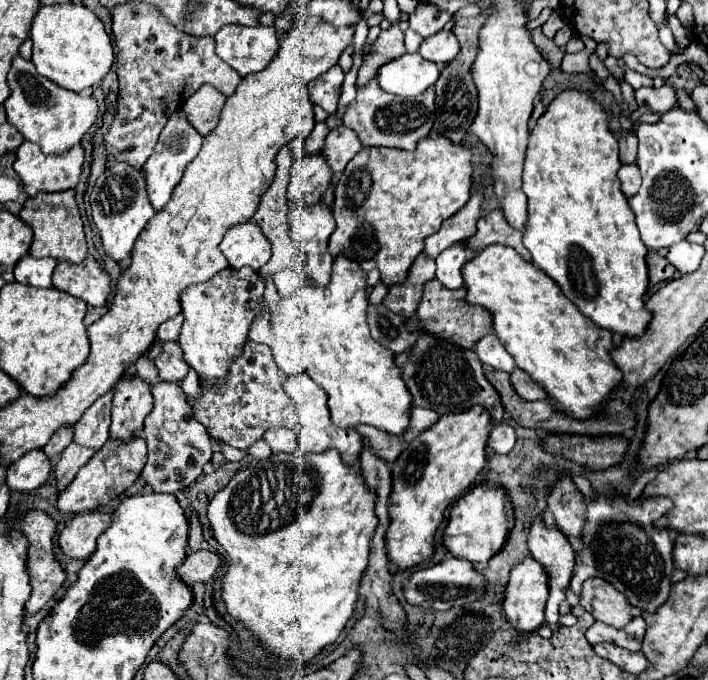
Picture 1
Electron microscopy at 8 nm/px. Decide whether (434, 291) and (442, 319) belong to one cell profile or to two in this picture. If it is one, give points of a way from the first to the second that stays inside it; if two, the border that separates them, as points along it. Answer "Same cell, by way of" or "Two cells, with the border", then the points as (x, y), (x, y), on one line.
Same cell, by way of (438, 307)

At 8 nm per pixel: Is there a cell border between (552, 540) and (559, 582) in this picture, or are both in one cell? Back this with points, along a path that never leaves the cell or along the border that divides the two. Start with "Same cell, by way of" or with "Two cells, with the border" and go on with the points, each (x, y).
Same cell, by way of (563, 579)

